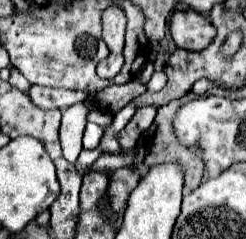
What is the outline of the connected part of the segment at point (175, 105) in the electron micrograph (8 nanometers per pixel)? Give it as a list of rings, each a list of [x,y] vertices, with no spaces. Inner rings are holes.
[[[193,92],[185,94],[179,100],[173,100],[171,104],[165,104],[157,110],[153,146],[149,146],[149,152],[143,160],[135,162],[135,168],[141,174],[145,174],[145,170],[153,164],[179,162],[185,170],[184,196],[189,195],[193,188],[197,188],[203,178],[203,160],[197,158],[197,152],[193,148],[179,144],[179,140],[175,138],[175,130],[173,130],[173,118],[175,118],[173,114],[177,114],[177,110],[183,104],[187,104],[191,98],[193,98]]]

